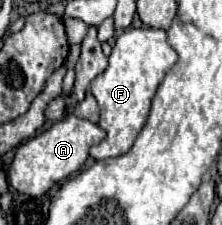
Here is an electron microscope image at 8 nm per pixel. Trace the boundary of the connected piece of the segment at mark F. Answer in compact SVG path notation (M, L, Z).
M126 29L116 39L108 57L108 67L90 85L100 105L98 125L108 133L102 143L90 149L90 157L94 157L96 161L104 161L130 151L148 119L150 101L156 95L158 85L176 61L178 53L168 45L166 31L162 29Z

